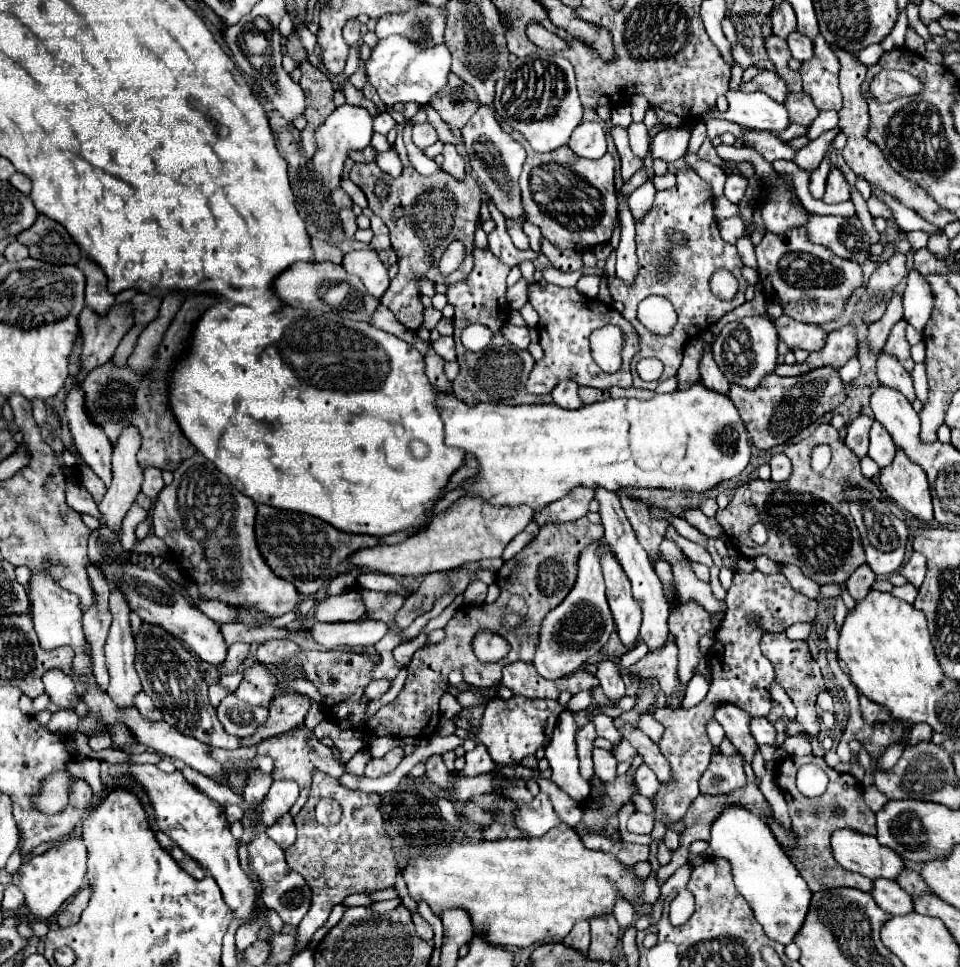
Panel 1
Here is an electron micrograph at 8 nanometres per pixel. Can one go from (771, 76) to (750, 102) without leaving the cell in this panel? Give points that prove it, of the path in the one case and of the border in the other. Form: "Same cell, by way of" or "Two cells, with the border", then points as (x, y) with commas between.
Two cells, with the border (743, 89), (746, 90), (746, 92), (766, 93), (769, 97), (771, 97), (771, 99), (774, 99), (775, 101), (784, 104)

